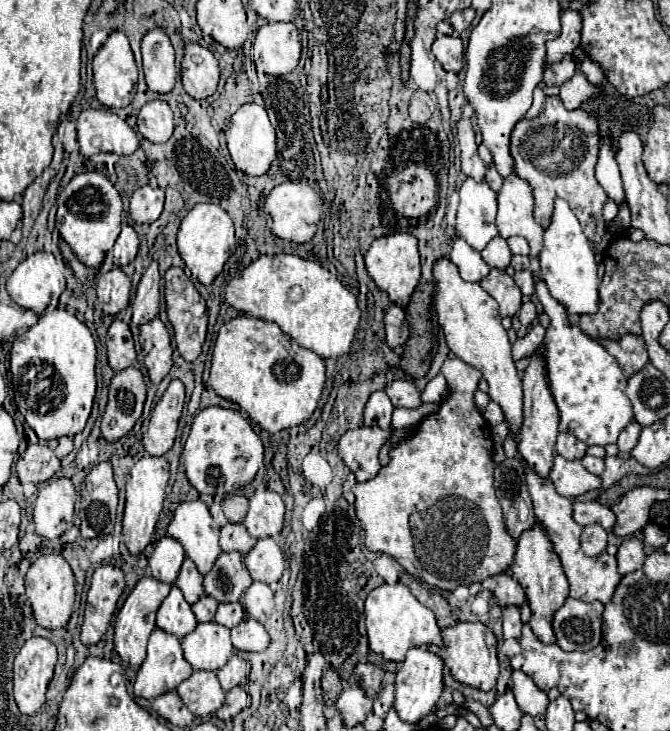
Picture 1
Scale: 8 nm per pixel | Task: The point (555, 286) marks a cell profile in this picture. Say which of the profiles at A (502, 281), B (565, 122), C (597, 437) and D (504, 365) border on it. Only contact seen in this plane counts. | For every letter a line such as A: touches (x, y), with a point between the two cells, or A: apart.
A: apart
B: touches (574, 214)
C: touches (555, 299)
D: apart

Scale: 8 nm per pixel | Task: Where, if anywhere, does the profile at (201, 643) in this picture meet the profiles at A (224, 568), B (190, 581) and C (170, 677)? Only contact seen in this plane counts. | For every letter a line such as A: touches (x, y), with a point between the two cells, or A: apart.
A: apart
B: apart
C: touches (183, 655)

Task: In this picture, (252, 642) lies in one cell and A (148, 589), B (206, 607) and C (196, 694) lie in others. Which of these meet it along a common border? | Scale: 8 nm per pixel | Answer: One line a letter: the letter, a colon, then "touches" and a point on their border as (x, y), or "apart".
A: apart
B: apart
C: apart

